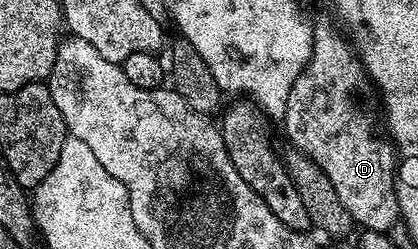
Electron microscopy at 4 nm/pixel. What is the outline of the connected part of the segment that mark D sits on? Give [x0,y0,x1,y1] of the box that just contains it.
[283,24,401,232]

